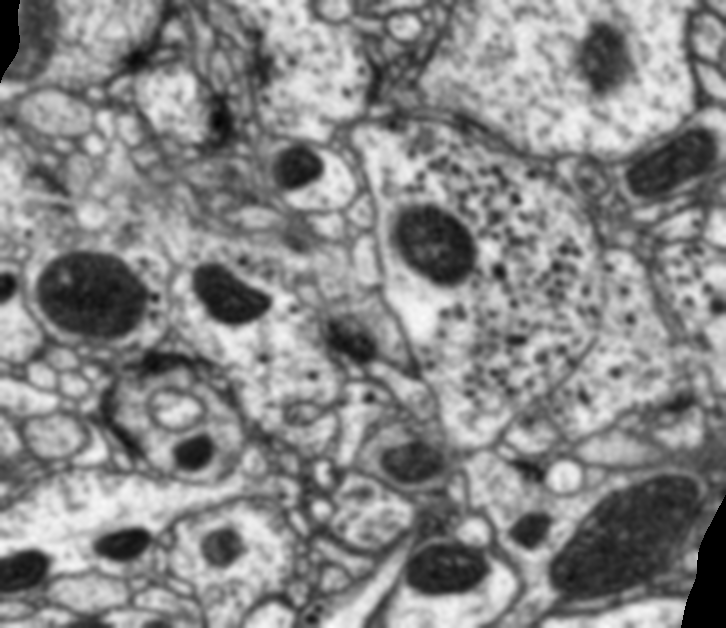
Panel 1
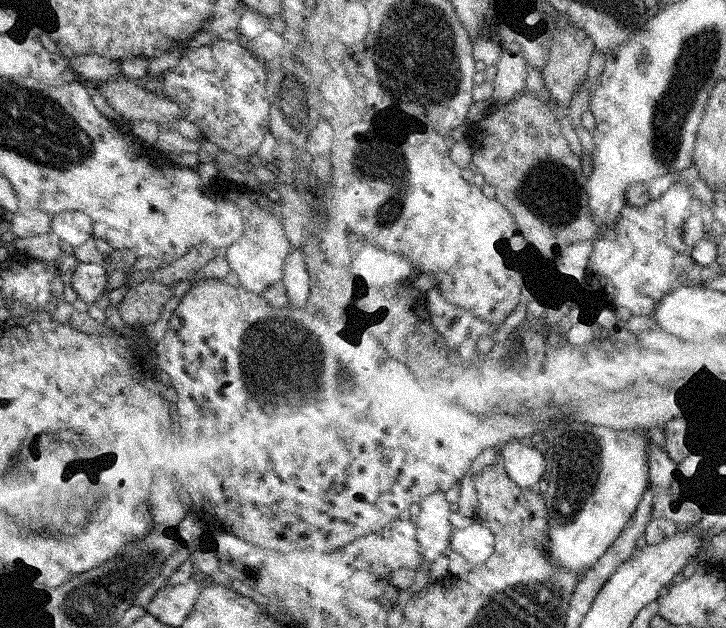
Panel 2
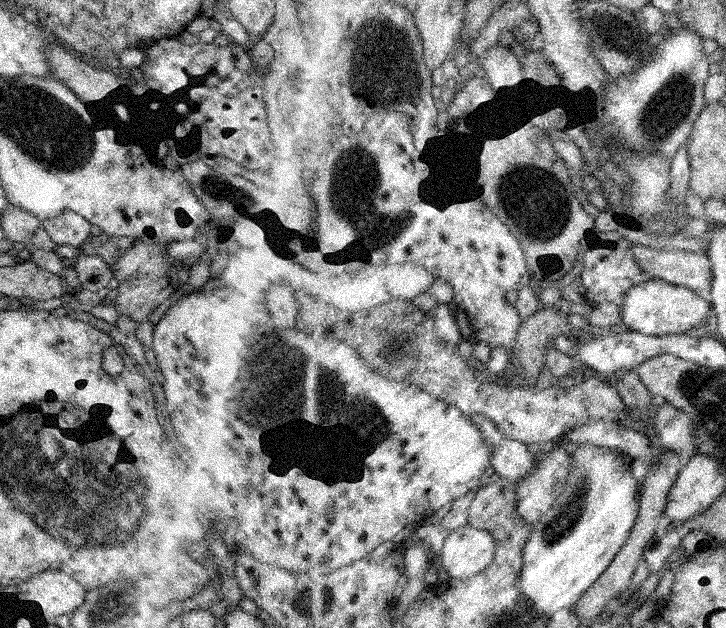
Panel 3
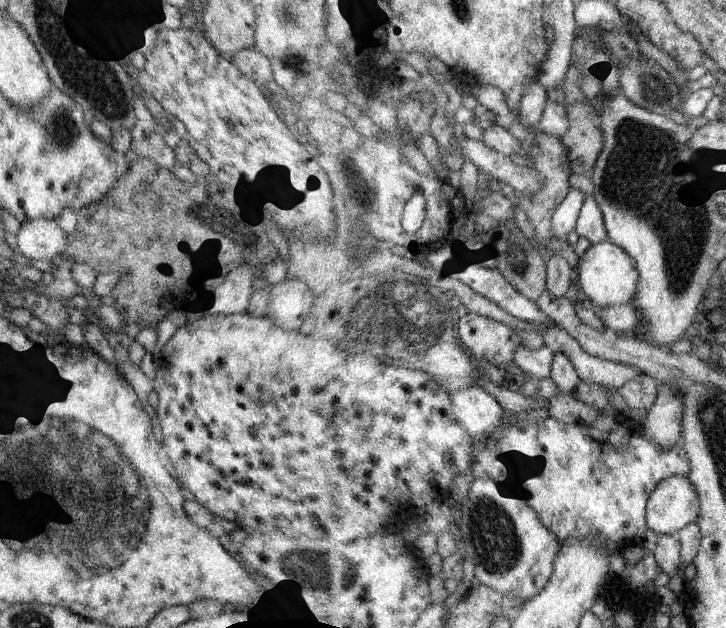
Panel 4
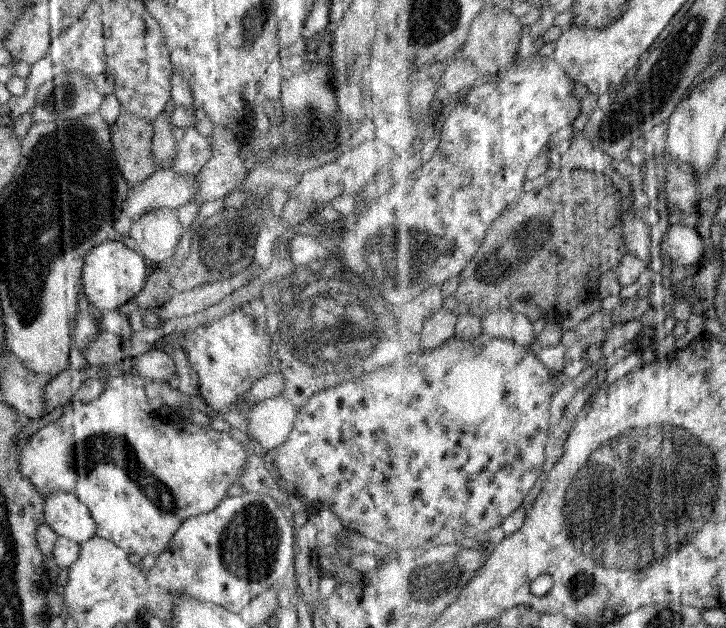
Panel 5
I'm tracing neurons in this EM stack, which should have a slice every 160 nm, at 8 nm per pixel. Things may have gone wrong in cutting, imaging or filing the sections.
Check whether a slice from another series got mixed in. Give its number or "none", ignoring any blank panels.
none

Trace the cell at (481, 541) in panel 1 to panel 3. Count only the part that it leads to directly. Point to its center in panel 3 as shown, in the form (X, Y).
(511, 461)

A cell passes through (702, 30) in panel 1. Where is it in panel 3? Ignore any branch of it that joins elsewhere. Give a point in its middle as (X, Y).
(45, 595)

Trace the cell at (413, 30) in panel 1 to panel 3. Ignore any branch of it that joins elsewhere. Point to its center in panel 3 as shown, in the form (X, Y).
(94, 276)

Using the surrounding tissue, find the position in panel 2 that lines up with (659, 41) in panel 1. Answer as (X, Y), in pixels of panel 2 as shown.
(0, 528)

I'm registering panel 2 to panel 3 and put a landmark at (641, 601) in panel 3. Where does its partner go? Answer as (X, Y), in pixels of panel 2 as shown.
(635, 599)

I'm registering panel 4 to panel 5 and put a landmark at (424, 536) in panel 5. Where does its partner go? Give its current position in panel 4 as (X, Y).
(303, 523)

